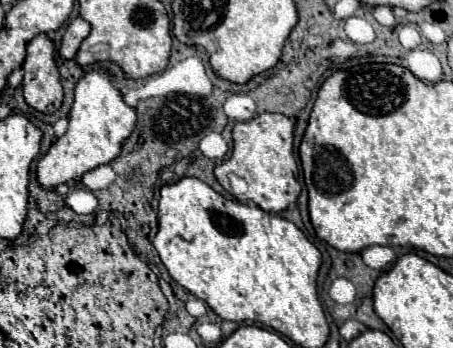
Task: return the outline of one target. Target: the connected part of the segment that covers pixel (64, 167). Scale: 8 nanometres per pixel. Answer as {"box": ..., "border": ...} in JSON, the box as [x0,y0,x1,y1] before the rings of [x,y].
{"box":[38,70,136,188],"border":[[[92,70],[80,78],[74,92],[74,104],[68,116],[68,130],[60,136],[50,150],[38,162],[38,182],[42,188],[56,188],[70,180],[80,180],[82,174],[94,170],[100,164],[110,164],[120,152],[122,142],[130,138],[136,126],[136,110],[128,106],[114,88],[108,70]]]}

